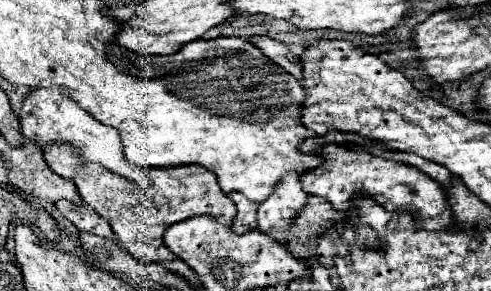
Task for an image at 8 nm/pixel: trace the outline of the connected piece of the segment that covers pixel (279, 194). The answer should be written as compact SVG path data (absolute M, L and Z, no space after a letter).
M286 176L268 200L258 204L258 230L272 236L274 242L284 242L290 222L302 204L306 204L306 192L302 190L298 176Z

